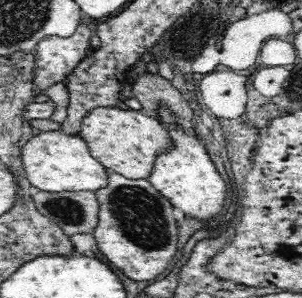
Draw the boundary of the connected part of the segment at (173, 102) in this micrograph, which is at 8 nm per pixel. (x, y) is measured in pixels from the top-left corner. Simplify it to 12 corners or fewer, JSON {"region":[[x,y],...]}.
{"region":[[139,74],[132,94],[143,113],[160,119],[167,104],[187,130],[194,127],[184,95],[161,74]]}

